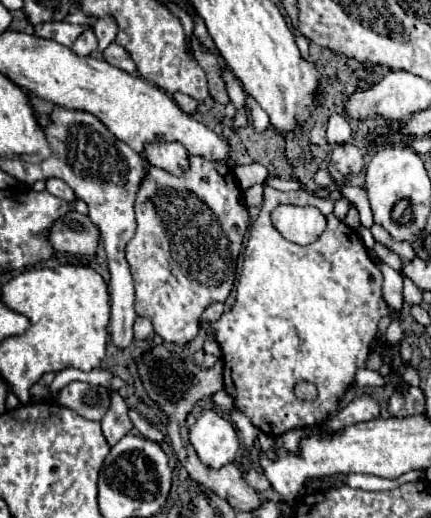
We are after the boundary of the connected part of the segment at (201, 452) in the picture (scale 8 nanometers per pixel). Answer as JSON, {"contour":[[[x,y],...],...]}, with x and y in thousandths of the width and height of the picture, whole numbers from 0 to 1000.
{"contour":[[[494,790],[471,793],[443,824],[439,847],[462,886],[490,905],[513,905],[527,894],[545,894],[559,863],[545,824]]]}

